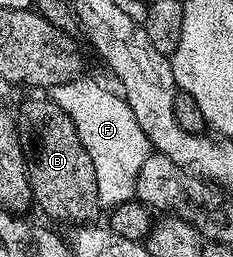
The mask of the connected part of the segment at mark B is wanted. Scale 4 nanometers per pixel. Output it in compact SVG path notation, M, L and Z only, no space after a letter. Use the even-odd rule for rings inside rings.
M53 98L26 99L16 111L18 140L26 158L26 172L30 178L33 202L50 219L63 219L73 225L86 225L100 211L96 189L96 169L76 125L68 113Z

